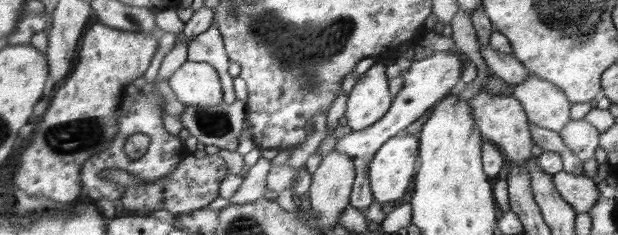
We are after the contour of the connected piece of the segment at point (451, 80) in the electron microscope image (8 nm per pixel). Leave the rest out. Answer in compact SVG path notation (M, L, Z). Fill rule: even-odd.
M449 50L449 52L434 52L430 57L414 61L408 69L408 73L403 75L402 88L396 93L393 105L387 110L387 114L384 117L367 129L352 131L344 135L344 137L336 138L334 151L347 154L354 163L355 179L349 206L356 208L362 214L370 207L373 203L370 166L375 154L379 152L379 149L388 140L398 136L410 124L416 122L423 114L426 114L429 108L442 100L443 97L446 97L453 88L460 86L459 78L466 59L468 57L464 53L457 52L457 50Z

